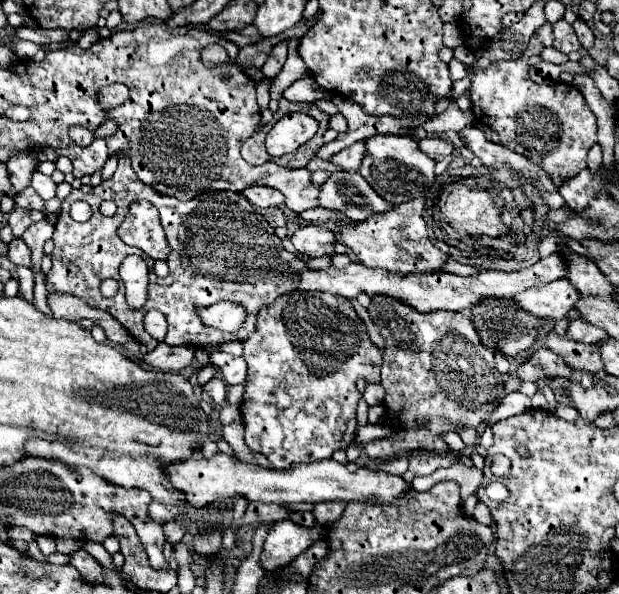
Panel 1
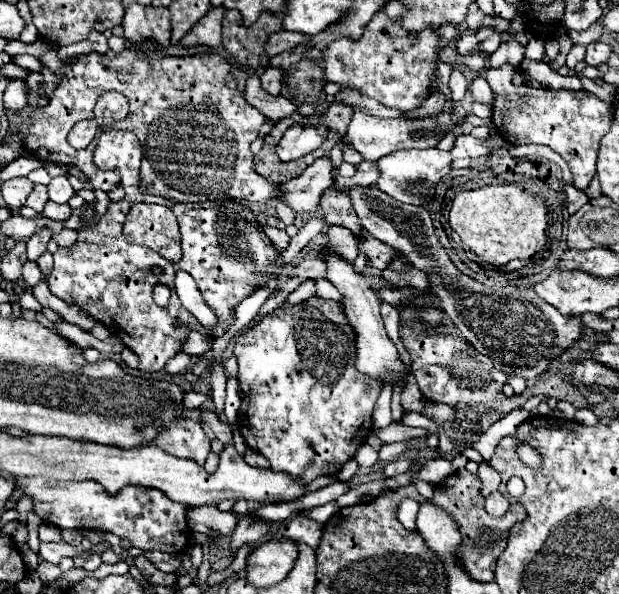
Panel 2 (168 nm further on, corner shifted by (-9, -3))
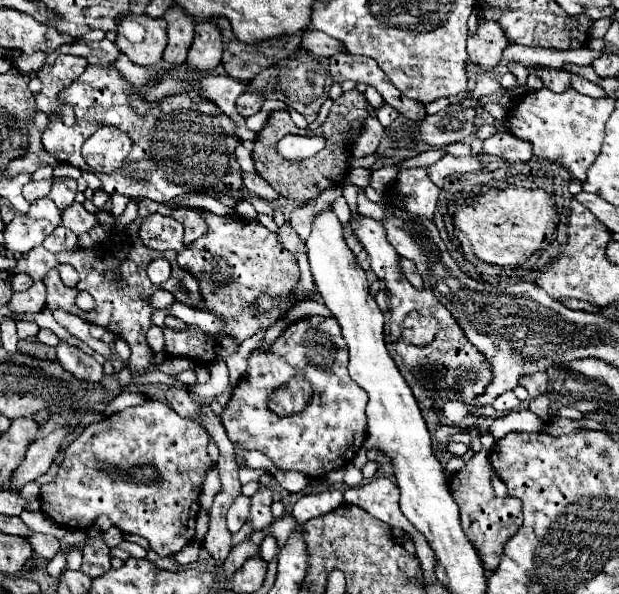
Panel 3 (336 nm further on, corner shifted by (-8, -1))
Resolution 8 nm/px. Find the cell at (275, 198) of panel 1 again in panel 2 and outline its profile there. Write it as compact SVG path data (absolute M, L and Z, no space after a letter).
M272 199L272 207L276 207L276 217L280 221L284 221L286 225L292 225L296 221L296 217L298 217L290 205L286 205L286 203L278 201L278 199Z

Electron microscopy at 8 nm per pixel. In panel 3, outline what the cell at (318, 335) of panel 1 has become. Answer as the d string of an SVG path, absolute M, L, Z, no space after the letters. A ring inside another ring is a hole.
M313 315L313 317L303 317L297 323L289 325L269 349L255 349L249 355L247 373L237 383L221 419L233 443L241 443L245 449L261 451L273 461L277 469L299 471L317 479L331 471L343 469L347 463L353 461L357 451L363 447L367 437L365 405L367 405L367 393L347 373L347 345L341 335L341 327L337 319ZM295 375L301 375L311 383L313 395L301 413L281 417L269 409L269 399L281 385L285 385Z

